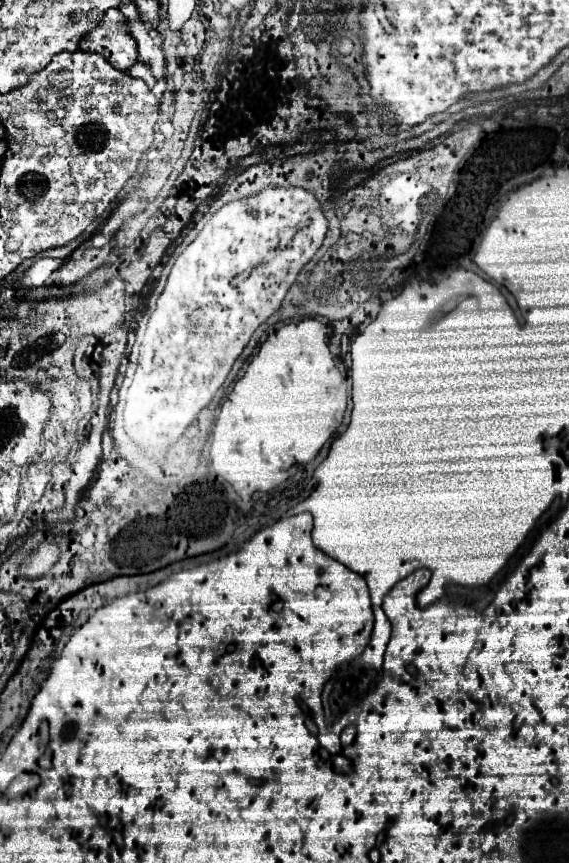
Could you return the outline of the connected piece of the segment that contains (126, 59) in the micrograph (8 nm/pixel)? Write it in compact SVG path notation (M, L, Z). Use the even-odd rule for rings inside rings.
M109 9L105 19L81 39L81 51L105 55L119 71L127 71L137 63L137 43L127 31L127 21L119 9Z

